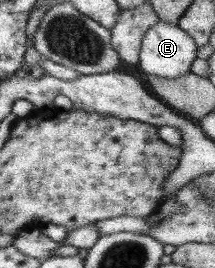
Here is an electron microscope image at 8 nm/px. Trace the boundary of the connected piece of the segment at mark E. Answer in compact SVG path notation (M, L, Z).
M159 20L142 39L139 66L145 74L179 78L191 70L196 51L196 43L187 32Z

